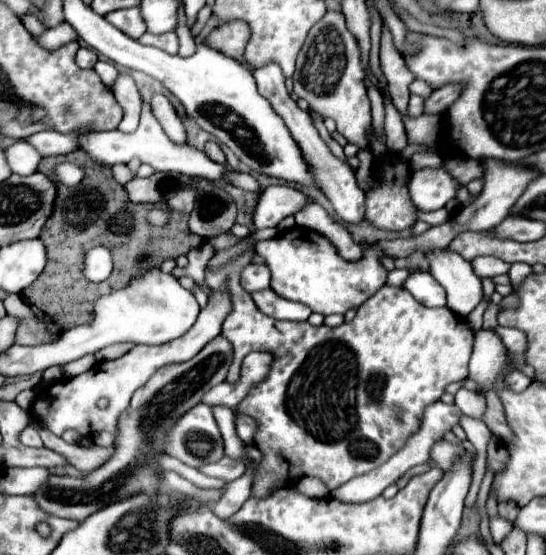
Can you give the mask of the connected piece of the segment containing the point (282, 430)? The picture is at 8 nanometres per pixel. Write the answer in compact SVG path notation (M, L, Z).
M253 253L241 255L217 273L207 271L205 279L215 291L227 289L233 305L231 313L223 321L223 335L233 345L229 381L239 379L245 353L269 351L275 355L269 379L253 387L245 401L241 401L237 407L241 413L247 413L257 421L255 447L263 453L263 461L259 463L253 481L255 497L263 499L275 485L287 487L301 477L319 477L327 489L337 489L345 481L377 469L389 461L389 457L395 455L411 435L419 431L423 409L443 395L445 385L467 377L473 331L467 327L467 321L455 315L451 309L431 309L419 305L419 301L415 301L403 287L397 289L383 285L357 309L353 321L339 327L313 327L307 321L279 321L259 313L259 307L251 295L239 285L239 267L243 265L243 259L249 259L247 255Z

